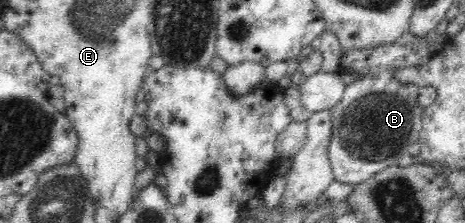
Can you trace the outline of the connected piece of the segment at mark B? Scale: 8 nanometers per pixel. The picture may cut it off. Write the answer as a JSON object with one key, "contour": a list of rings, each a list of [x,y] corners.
{"contour":[[[405,32],[392,44],[379,44],[366,50],[353,50],[340,59],[340,67],[363,77],[346,85],[341,99],[330,108],[331,144],[328,156],[337,182],[355,186],[377,171],[397,164],[409,145],[418,142],[423,125],[423,108],[417,104],[419,87],[401,83],[394,76],[399,68],[424,66],[433,56],[427,38]]]}

